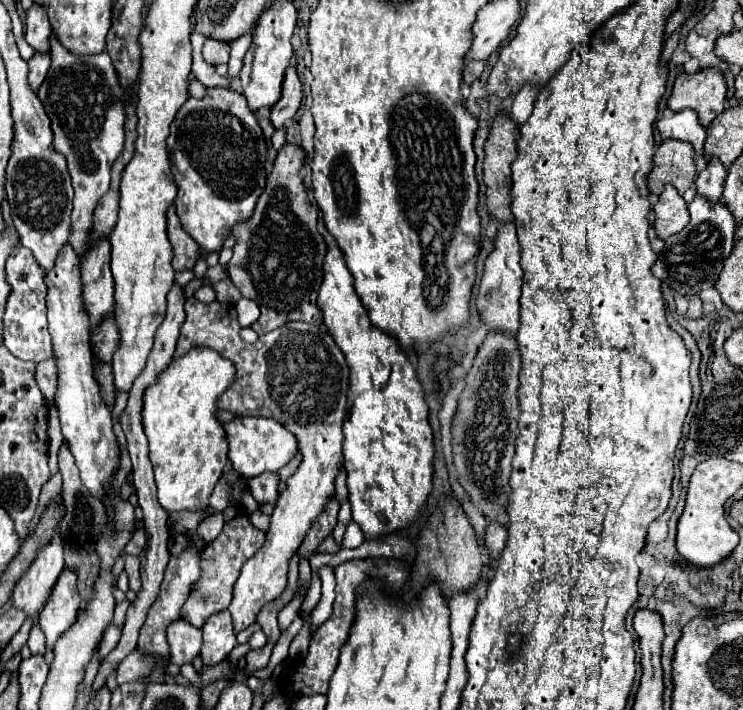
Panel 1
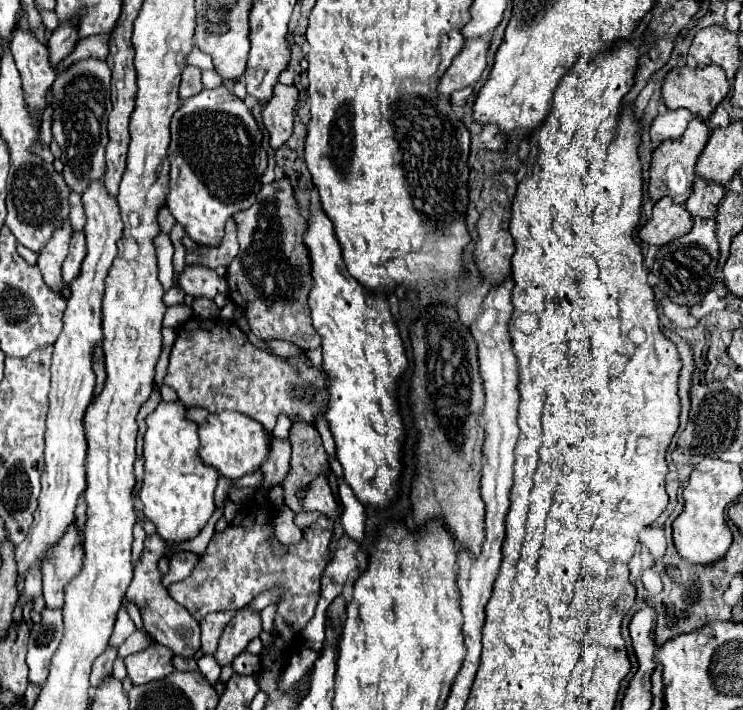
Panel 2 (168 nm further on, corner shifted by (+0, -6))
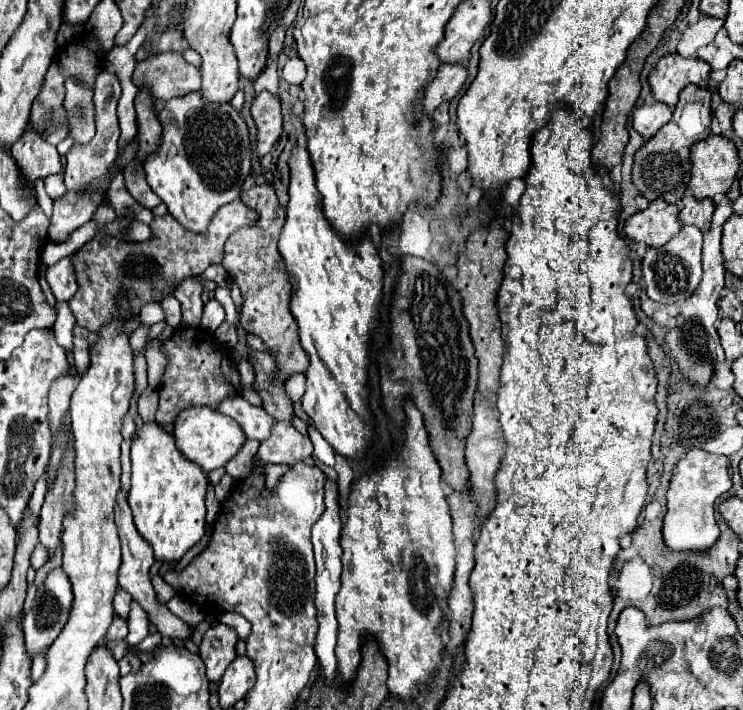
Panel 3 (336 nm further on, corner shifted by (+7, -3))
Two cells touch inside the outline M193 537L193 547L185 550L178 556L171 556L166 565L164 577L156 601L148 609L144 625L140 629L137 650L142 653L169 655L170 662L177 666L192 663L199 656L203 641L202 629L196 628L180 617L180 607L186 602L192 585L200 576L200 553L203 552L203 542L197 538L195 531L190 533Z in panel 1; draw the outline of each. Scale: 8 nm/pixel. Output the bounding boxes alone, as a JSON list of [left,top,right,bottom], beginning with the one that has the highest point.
[[137,531,203,655],[165,617,203,667]]

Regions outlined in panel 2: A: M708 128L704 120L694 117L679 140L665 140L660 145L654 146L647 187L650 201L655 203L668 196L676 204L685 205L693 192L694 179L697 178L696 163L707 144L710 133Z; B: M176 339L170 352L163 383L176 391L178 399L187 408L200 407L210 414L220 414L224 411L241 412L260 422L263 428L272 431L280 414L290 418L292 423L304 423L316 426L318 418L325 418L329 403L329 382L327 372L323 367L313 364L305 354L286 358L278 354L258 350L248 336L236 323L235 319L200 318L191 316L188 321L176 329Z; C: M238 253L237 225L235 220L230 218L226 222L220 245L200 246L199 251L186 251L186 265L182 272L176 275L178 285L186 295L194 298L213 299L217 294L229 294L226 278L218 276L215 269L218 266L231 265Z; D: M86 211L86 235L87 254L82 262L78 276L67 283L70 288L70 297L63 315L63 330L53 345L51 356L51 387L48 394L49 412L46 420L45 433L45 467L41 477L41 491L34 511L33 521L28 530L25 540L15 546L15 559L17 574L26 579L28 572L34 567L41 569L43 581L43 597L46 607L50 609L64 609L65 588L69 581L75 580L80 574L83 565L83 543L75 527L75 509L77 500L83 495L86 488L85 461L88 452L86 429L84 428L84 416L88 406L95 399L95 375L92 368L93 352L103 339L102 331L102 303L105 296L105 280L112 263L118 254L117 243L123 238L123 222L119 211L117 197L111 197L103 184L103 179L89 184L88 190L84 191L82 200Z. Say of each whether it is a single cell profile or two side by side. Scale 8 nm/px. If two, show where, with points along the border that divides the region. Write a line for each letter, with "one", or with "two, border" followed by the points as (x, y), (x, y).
A: one
B: one
C: two, border (186, 264), (200, 263), (214, 269)
D: two, border (74, 524), (63, 533), (59, 542), (50, 551), (50, 559), (41, 568)

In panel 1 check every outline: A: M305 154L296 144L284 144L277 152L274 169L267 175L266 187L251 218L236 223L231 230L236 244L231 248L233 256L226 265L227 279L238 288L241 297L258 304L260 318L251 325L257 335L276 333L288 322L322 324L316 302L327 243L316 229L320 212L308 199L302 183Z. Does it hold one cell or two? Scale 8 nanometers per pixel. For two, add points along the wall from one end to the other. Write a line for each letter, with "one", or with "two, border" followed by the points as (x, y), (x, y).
A: one

